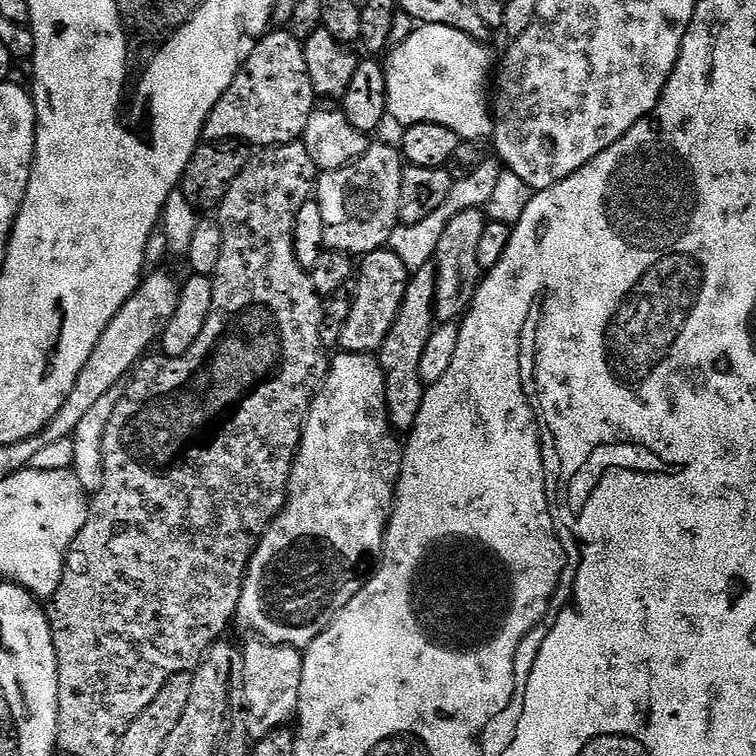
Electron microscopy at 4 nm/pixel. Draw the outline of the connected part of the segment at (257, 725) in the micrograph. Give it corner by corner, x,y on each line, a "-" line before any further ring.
271,642
261,643
261,648
250,652
248,665
248,715
250,717
250,732
259,738
270,734
273,730
285,727
299,711
303,653
295,645
278,645

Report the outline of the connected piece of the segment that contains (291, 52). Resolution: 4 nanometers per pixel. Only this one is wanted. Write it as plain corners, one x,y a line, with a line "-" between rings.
275,30
257,40
254,50
240,65
234,82
218,98
214,110
204,123
203,139
213,140
243,140
254,146
271,146
274,144
289,144
291,140
300,140
306,126
310,122
318,97
312,85
312,70
308,67
308,55
304,53
301,37
296,37
292,30

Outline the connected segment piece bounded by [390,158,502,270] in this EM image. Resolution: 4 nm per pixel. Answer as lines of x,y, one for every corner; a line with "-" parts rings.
493,158
493,160
482,161
473,172
466,173
461,180
459,177
453,183
446,202
442,202
442,206
438,206
438,210
434,210
434,214
430,214
430,218
422,218
422,222
417,224
400,224
394,229
390,241
391,251
399,253
403,258
404,264
410,270
433,263
438,250
438,242
442,238
442,230
446,230
450,218
454,218
462,210
470,210
471,208
481,209
483,206
487,206
491,201
491,195
494,194
494,188
498,184
501,171
501,161

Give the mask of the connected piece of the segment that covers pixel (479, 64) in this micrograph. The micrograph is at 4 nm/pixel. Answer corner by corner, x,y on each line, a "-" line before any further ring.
421,23
409,38
401,44
395,45
391,49
392,57
386,60
386,71
388,74
388,116
391,119
396,119
400,126
407,126
409,124
421,124
422,122
438,122
442,126
452,128
460,135
465,141
468,140
480,140
483,136
491,137
494,132
494,112
490,107
490,76
488,80
488,71
493,71
494,60
488,57
488,52
483,48
481,41
474,37
469,32
463,32
460,28
455,28
450,24
426,24

